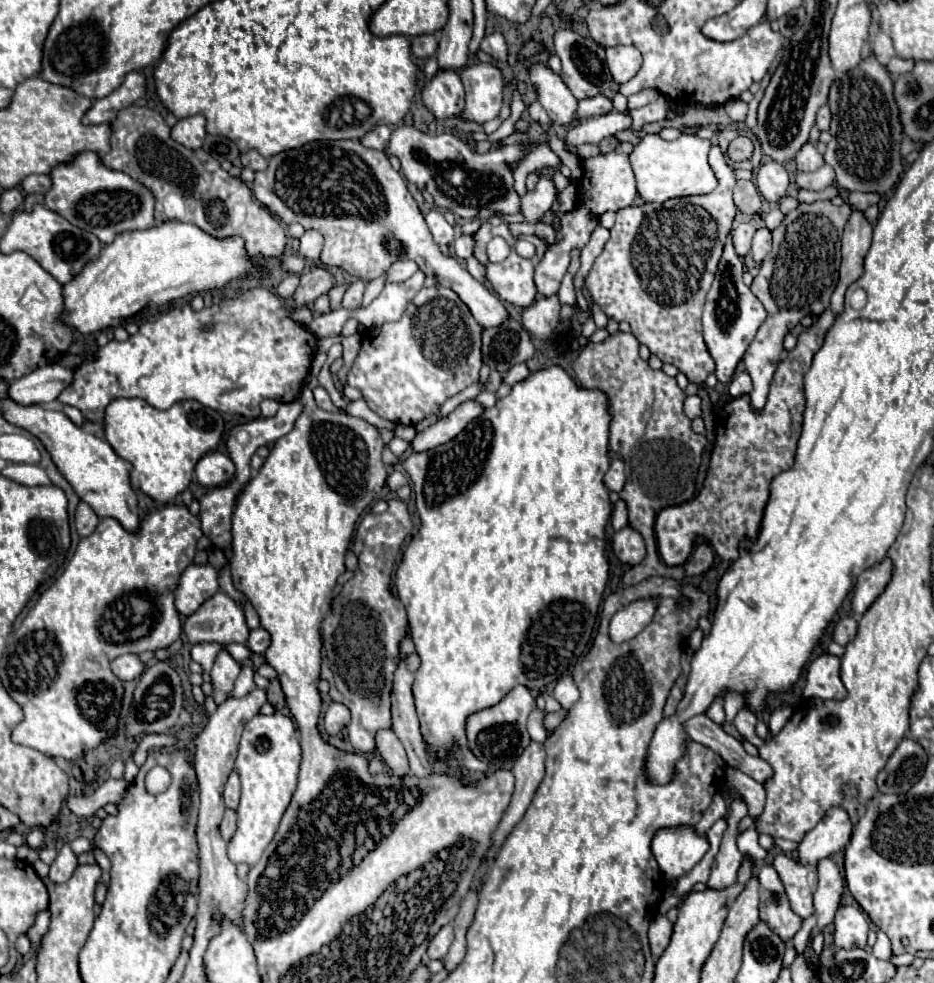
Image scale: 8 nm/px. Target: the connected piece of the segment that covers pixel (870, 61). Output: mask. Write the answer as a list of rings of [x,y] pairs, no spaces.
[[[868,55],[848,79],[836,81],[830,89],[828,107],[832,111],[832,141],[826,147],[824,161],[836,171],[836,183],[846,191],[890,191],[902,175],[902,157],[898,109],[892,97],[892,79],[884,65]]]

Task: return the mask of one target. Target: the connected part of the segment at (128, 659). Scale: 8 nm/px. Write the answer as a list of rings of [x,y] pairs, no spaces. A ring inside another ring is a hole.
[[[128,653],[128,655],[120,655],[112,661],[112,671],[122,681],[132,681],[132,679],[138,679],[144,673],[144,663],[140,661],[138,655]]]

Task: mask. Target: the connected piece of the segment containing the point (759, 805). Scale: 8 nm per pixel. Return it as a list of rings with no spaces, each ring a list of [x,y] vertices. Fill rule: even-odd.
[[[728,767],[728,769],[726,769],[726,785],[728,785],[728,787],[734,785],[734,789],[736,789],[738,795],[744,799],[744,803],[746,803],[746,807],[748,807],[748,813],[750,813],[752,817],[758,817],[758,815],[764,811],[766,791],[764,791],[762,784],[754,781],[752,777],[744,775],[742,771],[734,771],[734,775],[732,775],[732,769]]]

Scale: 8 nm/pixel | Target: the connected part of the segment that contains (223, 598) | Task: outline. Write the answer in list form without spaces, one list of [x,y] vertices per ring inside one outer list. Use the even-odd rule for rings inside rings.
[[[216,593],[194,615],[186,617],[182,631],[192,645],[246,643],[250,633],[244,611],[224,593]]]

